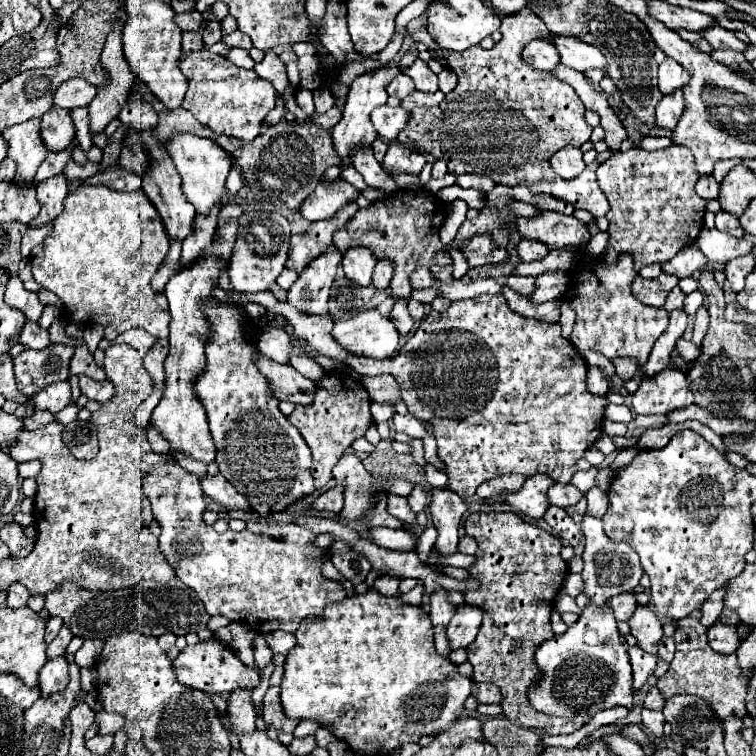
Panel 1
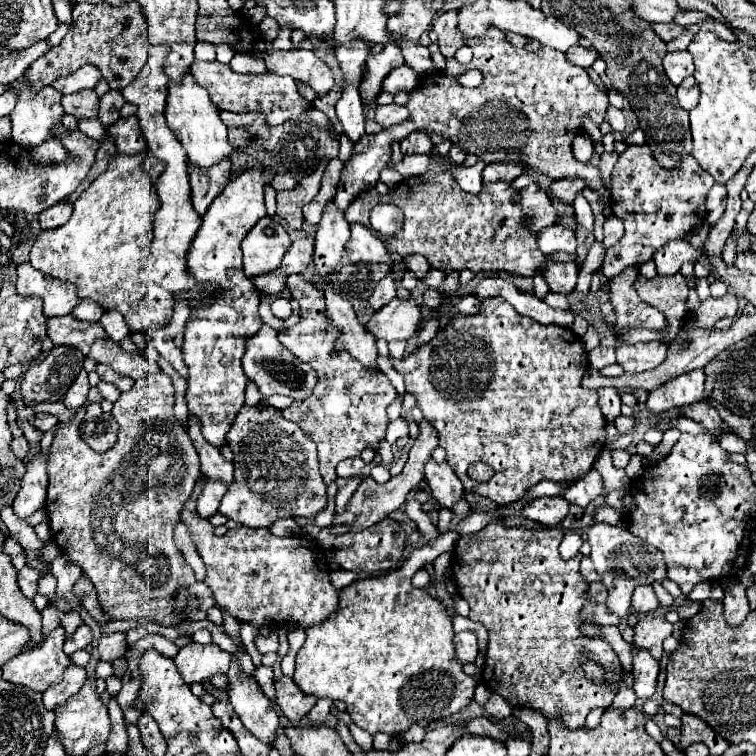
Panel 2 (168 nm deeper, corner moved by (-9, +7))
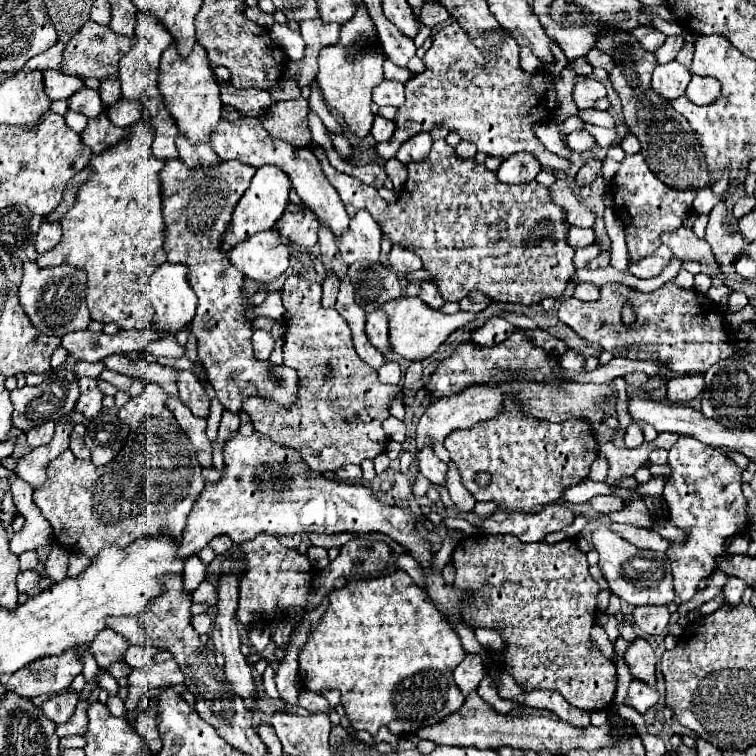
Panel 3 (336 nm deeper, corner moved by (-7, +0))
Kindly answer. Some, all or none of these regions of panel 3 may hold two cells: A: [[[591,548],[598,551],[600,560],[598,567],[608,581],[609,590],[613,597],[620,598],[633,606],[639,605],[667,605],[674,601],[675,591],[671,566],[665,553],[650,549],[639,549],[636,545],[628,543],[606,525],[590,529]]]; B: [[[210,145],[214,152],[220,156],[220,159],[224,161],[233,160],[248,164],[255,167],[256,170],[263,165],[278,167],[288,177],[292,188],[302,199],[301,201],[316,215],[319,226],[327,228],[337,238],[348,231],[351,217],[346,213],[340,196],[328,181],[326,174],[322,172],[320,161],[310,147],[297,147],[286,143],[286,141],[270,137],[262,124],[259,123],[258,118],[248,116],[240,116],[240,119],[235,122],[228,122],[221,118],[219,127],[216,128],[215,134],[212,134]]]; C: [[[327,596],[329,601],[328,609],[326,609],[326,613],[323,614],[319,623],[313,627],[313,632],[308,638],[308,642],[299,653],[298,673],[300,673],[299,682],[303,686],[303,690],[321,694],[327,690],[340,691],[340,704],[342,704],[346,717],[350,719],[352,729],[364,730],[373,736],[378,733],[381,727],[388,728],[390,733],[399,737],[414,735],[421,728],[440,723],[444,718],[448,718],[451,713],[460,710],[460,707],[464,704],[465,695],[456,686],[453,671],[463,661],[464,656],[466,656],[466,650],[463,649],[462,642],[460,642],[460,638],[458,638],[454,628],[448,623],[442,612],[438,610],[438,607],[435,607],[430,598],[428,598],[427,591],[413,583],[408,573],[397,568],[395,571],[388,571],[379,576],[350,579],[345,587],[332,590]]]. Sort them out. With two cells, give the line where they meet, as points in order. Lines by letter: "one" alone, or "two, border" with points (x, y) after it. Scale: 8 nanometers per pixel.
A: one
B: one
C: one

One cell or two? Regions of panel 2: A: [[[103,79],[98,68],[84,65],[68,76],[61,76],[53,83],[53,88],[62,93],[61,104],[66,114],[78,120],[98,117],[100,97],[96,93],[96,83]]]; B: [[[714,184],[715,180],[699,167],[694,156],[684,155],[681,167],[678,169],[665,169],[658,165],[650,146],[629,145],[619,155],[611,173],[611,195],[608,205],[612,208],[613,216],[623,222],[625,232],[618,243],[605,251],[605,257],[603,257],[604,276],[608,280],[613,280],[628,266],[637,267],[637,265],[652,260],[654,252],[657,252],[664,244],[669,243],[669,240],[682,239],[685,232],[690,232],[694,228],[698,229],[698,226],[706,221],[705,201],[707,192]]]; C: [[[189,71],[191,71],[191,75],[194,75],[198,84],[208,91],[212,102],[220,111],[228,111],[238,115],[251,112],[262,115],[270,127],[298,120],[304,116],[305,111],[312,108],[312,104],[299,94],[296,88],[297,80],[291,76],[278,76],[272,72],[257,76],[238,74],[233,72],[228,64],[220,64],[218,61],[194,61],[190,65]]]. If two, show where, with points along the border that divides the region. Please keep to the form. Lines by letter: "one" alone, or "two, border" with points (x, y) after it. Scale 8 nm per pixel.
A: two, border (94, 89), (87, 88), (62, 95)
B: one
C: one

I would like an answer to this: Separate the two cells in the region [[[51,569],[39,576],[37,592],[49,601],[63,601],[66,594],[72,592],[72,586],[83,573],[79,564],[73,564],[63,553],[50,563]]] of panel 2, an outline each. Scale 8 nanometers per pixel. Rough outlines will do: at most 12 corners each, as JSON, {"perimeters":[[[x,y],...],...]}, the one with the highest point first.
{"perimeters":[[[63,553],[50,566],[57,581],[55,600],[63,601],[83,573]],[[51,569],[39,576],[37,592],[55,600],[57,581]]]}

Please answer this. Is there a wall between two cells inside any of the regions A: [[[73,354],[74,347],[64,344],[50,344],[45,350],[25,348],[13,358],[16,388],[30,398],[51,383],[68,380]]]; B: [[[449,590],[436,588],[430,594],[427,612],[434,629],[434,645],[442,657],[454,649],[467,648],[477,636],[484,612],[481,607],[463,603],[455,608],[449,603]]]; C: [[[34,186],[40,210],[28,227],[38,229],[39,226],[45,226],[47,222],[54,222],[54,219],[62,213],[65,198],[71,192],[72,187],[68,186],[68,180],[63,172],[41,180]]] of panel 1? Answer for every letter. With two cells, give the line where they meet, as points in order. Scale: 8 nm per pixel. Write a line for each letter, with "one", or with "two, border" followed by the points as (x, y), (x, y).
A: one
B: two, border (456, 608), (446, 626), (445, 636), (451, 650)
C: one

